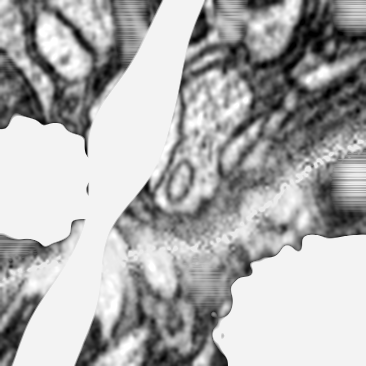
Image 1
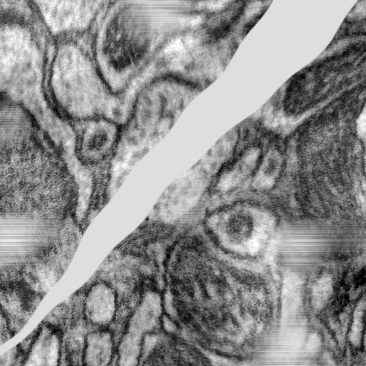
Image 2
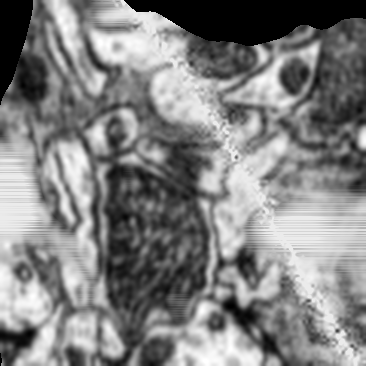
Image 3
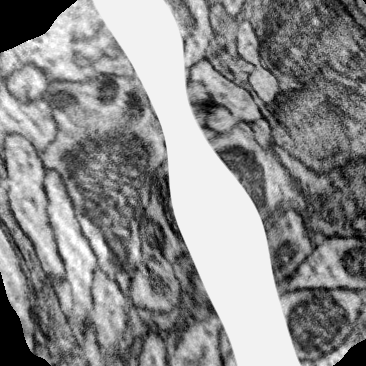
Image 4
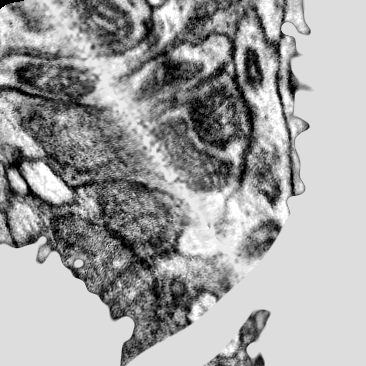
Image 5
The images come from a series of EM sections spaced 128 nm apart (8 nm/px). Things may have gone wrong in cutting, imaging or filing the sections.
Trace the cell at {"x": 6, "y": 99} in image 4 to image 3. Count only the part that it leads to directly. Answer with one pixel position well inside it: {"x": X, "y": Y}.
{"x": 80, "y": 340}

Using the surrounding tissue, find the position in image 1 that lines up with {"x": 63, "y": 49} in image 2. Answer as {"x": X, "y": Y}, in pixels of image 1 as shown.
{"x": 52, "y": 9}

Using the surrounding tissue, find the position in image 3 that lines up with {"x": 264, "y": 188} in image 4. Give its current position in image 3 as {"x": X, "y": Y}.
{"x": 207, "y": 142}

